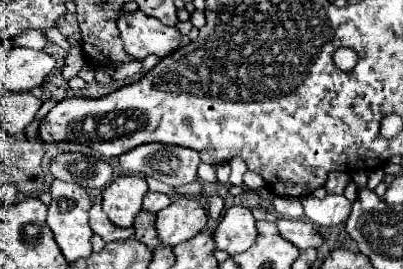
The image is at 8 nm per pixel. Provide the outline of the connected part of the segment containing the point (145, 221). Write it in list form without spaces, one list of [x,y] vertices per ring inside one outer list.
[[[140,210],[140,212],[136,214],[136,220],[134,220],[134,238],[140,240],[142,244],[146,244],[150,250],[158,246],[158,244],[156,244],[154,220],[156,220],[156,214],[146,212],[146,210]]]

